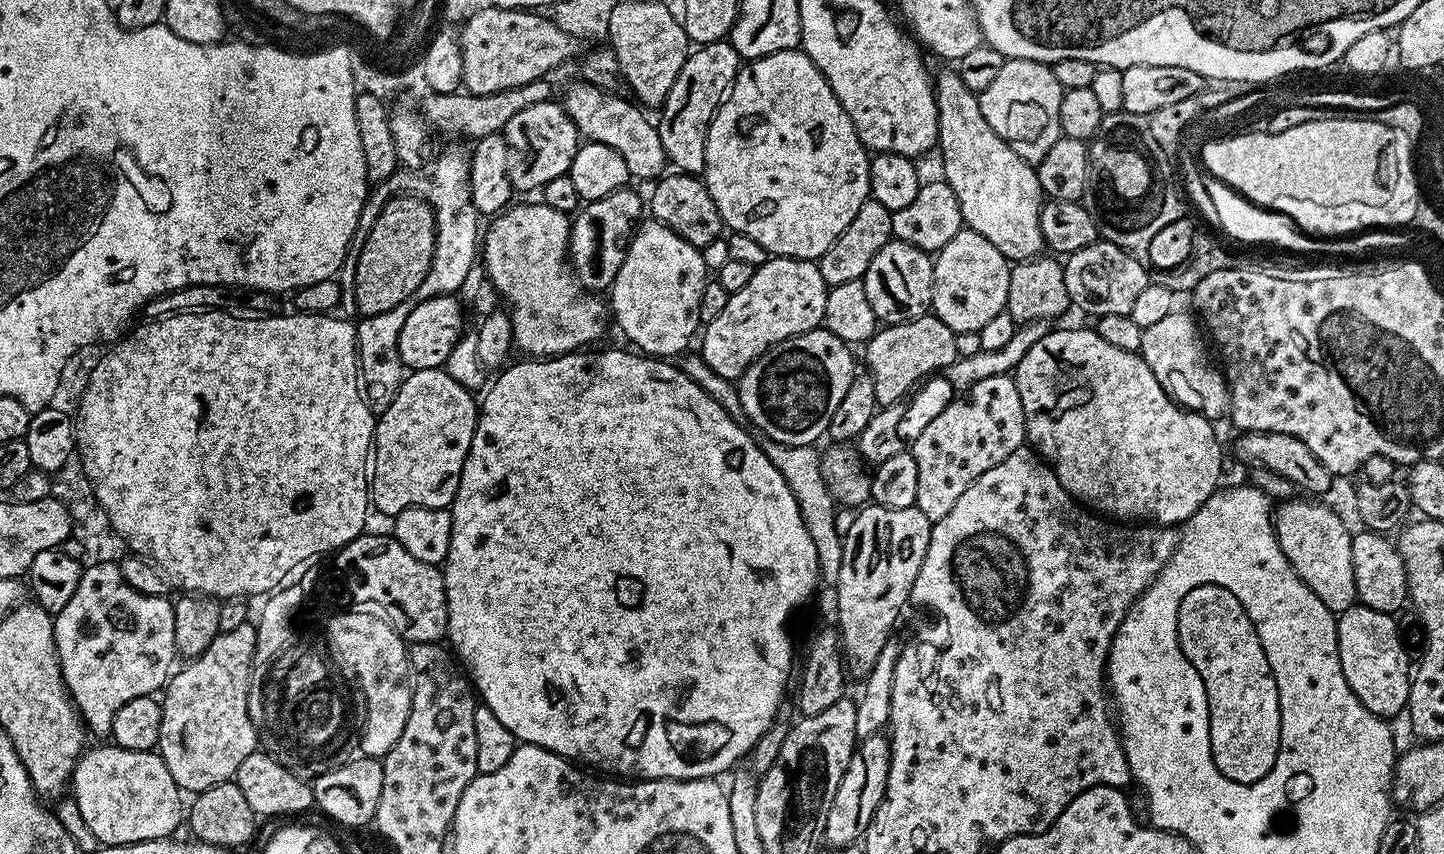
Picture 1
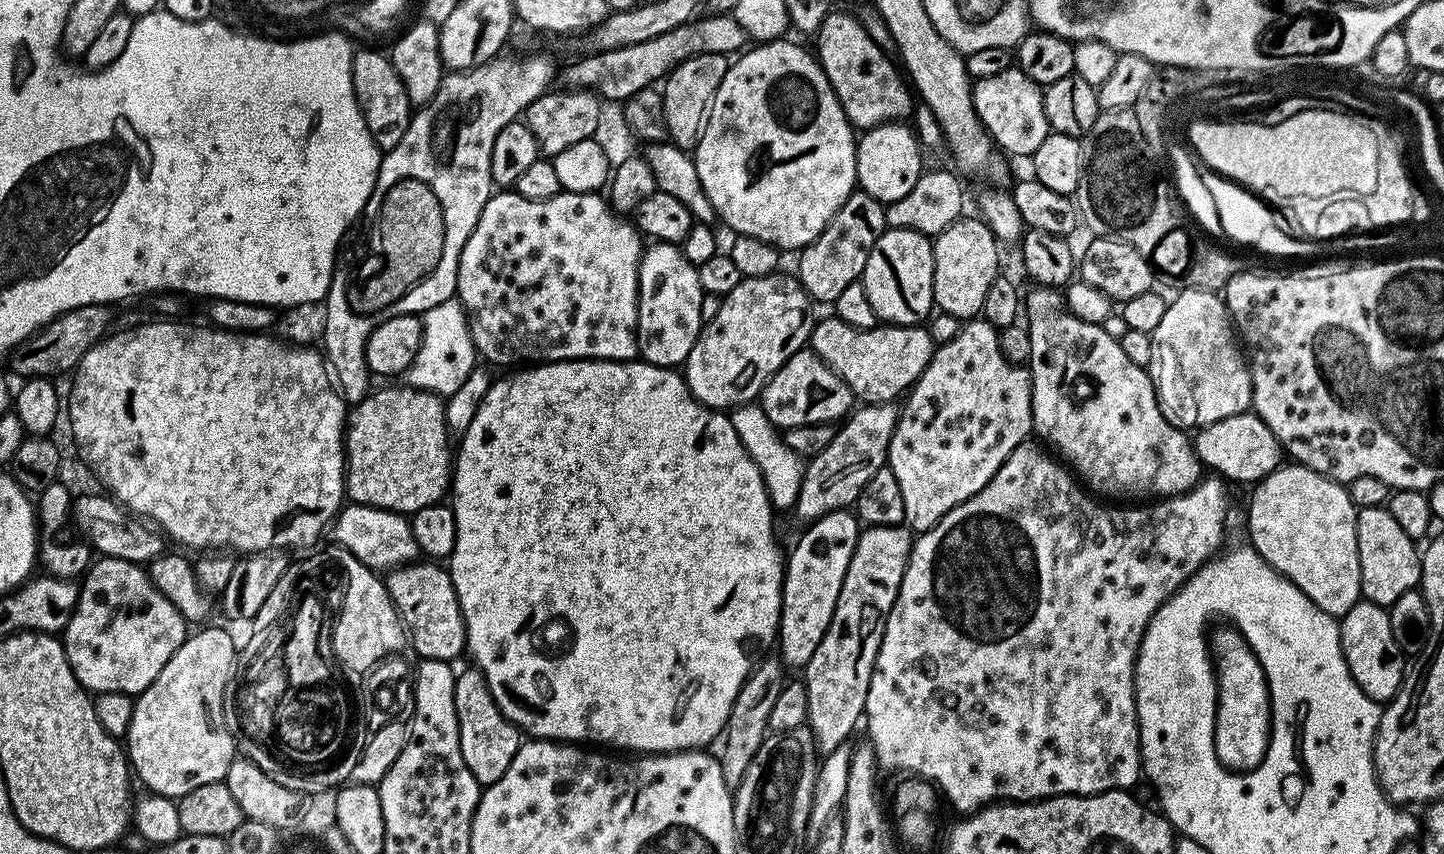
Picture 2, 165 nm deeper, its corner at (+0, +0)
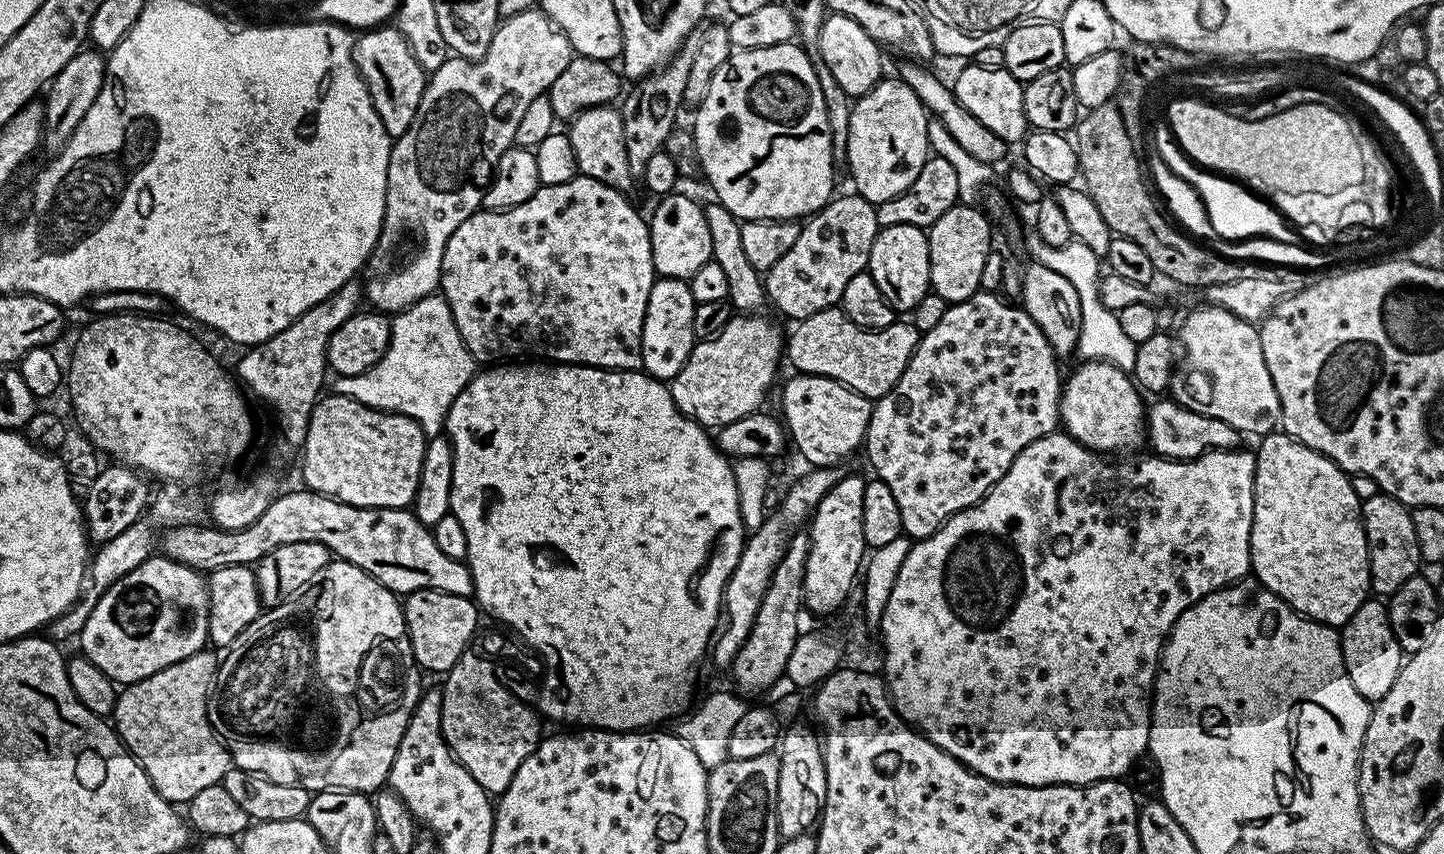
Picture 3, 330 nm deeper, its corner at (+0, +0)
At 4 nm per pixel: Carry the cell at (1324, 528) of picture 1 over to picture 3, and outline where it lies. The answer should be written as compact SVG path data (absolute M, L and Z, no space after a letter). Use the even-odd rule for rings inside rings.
M1283 431L1269 432L1259 441L1260 448L1255 449L1256 473L1254 474L1254 514L1252 515L1252 529L1250 530L1250 554L1252 555L1251 571L1261 580L1267 591L1273 592L1282 602L1289 604L1295 612L1306 616L1310 620L1317 620L1320 624L1342 626L1362 606L1370 596L1370 570L1368 569L1368 543L1364 533L1362 519L1362 502L1354 494L1349 473L1343 472L1335 462L1326 458L1321 452L1310 450L1304 444L1284 435Z

